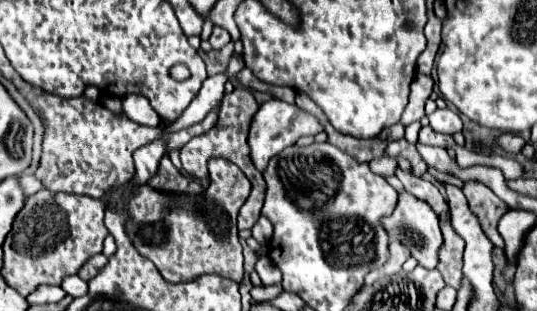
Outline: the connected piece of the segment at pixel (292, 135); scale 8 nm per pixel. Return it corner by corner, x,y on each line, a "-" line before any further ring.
269,99
269,101
265,101
261,105
261,109
257,111
257,115
253,117
253,123
251,123
251,131
249,131
251,161
253,161
253,165
259,171
263,171
267,167
267,161
271,157
275,157
279,151
283,151
285,147
293,145
299,137
303,137
303,135
317,135
319,131
323,131
323,125
311,113
301,111
297,105
285,103
281,99

